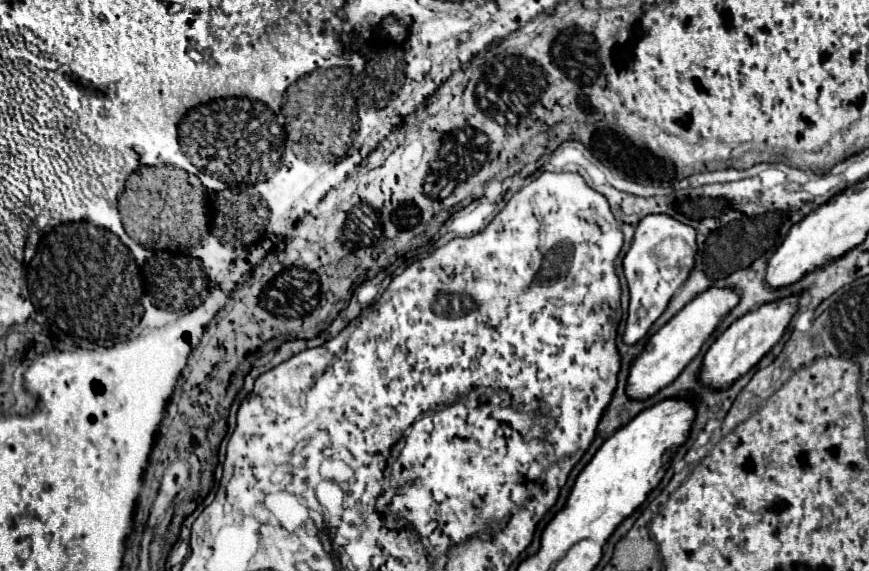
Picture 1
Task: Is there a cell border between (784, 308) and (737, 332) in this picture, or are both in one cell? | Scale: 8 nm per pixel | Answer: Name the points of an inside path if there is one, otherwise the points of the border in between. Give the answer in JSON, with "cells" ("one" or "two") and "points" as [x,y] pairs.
{"cells":"one","points":[[783,309],[752,319]]}

